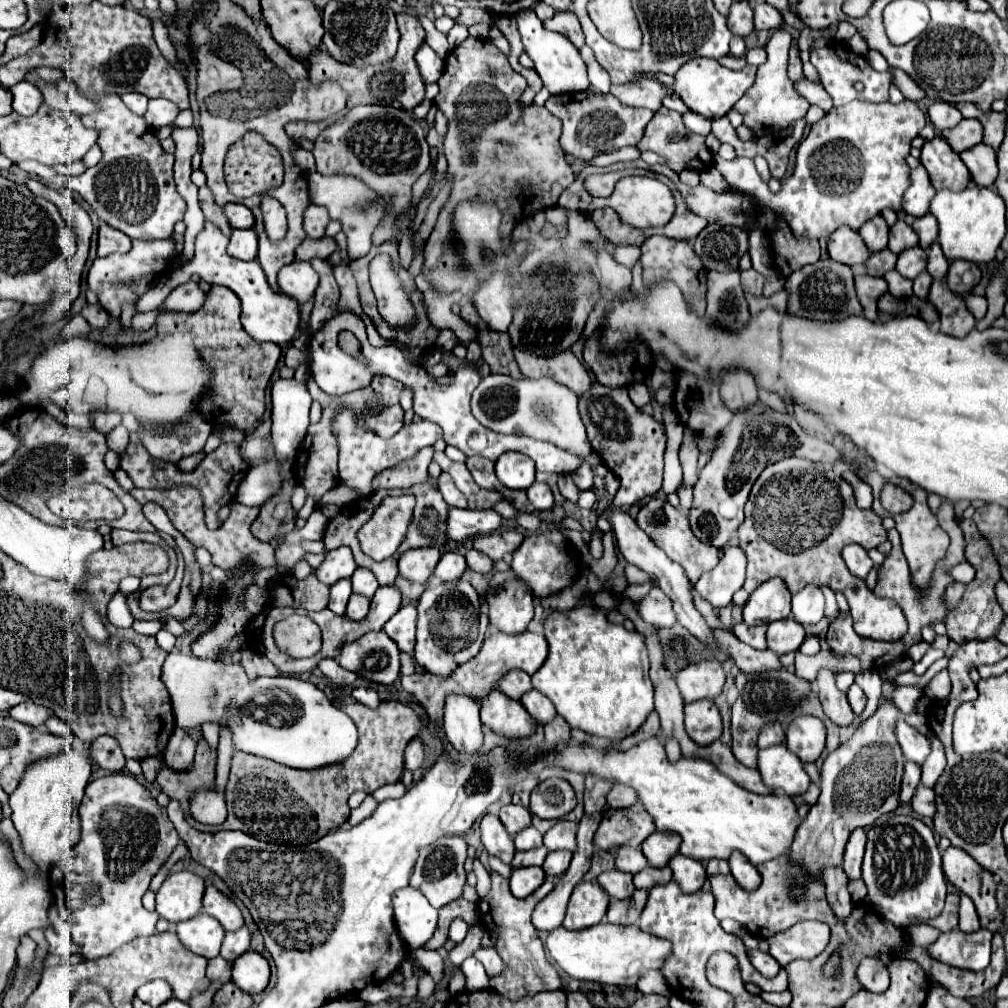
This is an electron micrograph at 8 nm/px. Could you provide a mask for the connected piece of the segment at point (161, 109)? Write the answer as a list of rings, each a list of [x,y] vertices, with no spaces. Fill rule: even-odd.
[[[150,99],[148,109],[146,109],[146,123],[152,129],[160,129],[164,125],[174,125],[174,119],[178,115],[178,107],[172,101],[166,99]]]

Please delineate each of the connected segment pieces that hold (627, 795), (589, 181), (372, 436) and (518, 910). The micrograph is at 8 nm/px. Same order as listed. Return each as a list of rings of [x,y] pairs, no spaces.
[[[614,785],[608,795],[606,795],[606,805],[612,809],[622,809],[622,807],[630,807],[636,803],[636,793],[626,787],[626,785]]]
[[[620,169],[620,171],[610,171],[610,173],[602,173],[602,175],[590,175],[584,179],[584,187],[590,195],[600,195],[600,197],[608,197],[614,189],[614,183],[626,175],[650,175],[648,169]]]
[[[344,407],[336,413],[332,421],[332,433],[336,435],[338,447],[340,447],[340,465],[338,465],[340,485],[356,489],[362,497],[368,497],[374,493],[372,481],[378,473],[382,473],[384,469],[396,467],[406,459],[416,457],[420,449],[434,445],[442,437],[442,429],[436,423],[414,419],[410,425],[404,425],[400,433],[396,433],[392,439],[382,439],[364,421],[360,421],[360,413],[356,413],[352,407]]]
[[[490,871],[490,879],[492,879],[492,887],[490,887],[488,895],[486,895],[482,901],[484,901],[484,903],[488,905],[488,909],[490,909],[488,915],[490,915],[490,923],[492,923],[492,933],[496,935],[496,951],[498,951],[498,955],[502,957],[506,969],[504,969],[500,975],[496,975],[496,977],[488,977],[488,987],[494,989],[500,997],[510,999],[510,1001],[520,1001],[520,999],[524,999],[520,987],[514,987],[514,985],[510,983],[510,977],[520,977],[520,979],[522,979],[522,977],[540,977],[540,979],[538,979],[540,983],[534,985],[534,991],[536,991],[536,993],[540,993],[540,991],[566,991],[566,985],[564,985],[560,973],[556,971],[556,967],[554,967],[554,965],[548,961],[548,957],[544,955],[542,941],[538,939],[536,929],[534,929],[534,925],[532,925],[532,921],[530,921],[532,909],[552,891],[552,887],[554,887],[552,881],[546,879],[532,895],[528,895],[528,897],[524,897],[524,899],[516,899],[516,897],[510,893],[508,881],[506,881],[502,875]]]

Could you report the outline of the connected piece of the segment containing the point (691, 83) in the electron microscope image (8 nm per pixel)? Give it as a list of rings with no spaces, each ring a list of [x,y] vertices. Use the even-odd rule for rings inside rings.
[[[692,59],[684,63],[674,75],[674,91],[694,113],[706,119],[718,119],[724,117],[736,105],[736,101],[754,85],[754,75],[754,65],[746,65],[742,71],[730,71],[722,67],[716,59]]]

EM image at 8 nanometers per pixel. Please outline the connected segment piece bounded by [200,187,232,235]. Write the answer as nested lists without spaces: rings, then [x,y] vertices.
[[[202,187],[202,189],[200,189],[200,207],[202,207],[202,211],[204,211],[206,221],[212,221],[224,235],[230,235],[230,233],[232,233],[232,227],[230,227],[230,223],[226,221],[222,207],[218,207],[218,205],[214,203],[212,193],[210,193],[208,187]]]

